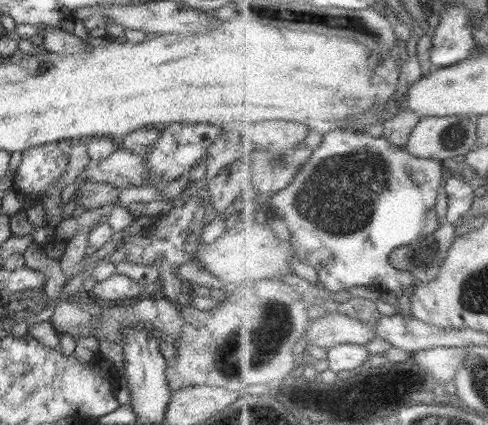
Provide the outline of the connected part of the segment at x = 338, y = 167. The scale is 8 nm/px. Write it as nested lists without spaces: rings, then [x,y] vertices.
[[[342,127],[332,130],[324,134],[323,142],[315,150],[313,158],[303,167],[303,170],[298,174],[294,183],[285,190],[278,192],[273,199],[271,205],[273,207],[273,214],[279,224],[290,226],[292,230],[292,242],[296,246],[296,254],[302,262],[310,264],[316,268],[321,282],[326,287],[327,293],[339,293],[344,290],[354,288],[354,286],[380,286],[386,291],[392,291],[398,298],[401,298],[406,292],[411,291],[416,284],[421,284],[414,274],[410,271],[397,269],[392,262],[392,253],[402,246],[408,246],[418,240],[428,239],[432,234],[435,234],[443,226],[438,216],[438,196],[440,196],[440,188],[444,182],[444,162],[438,162],[432,158],[420,158],[411,154],[404,147],[397,146],[385,137],[377,137],[370,135],[370,133],[362,133],[354,129],[344,129]]]

